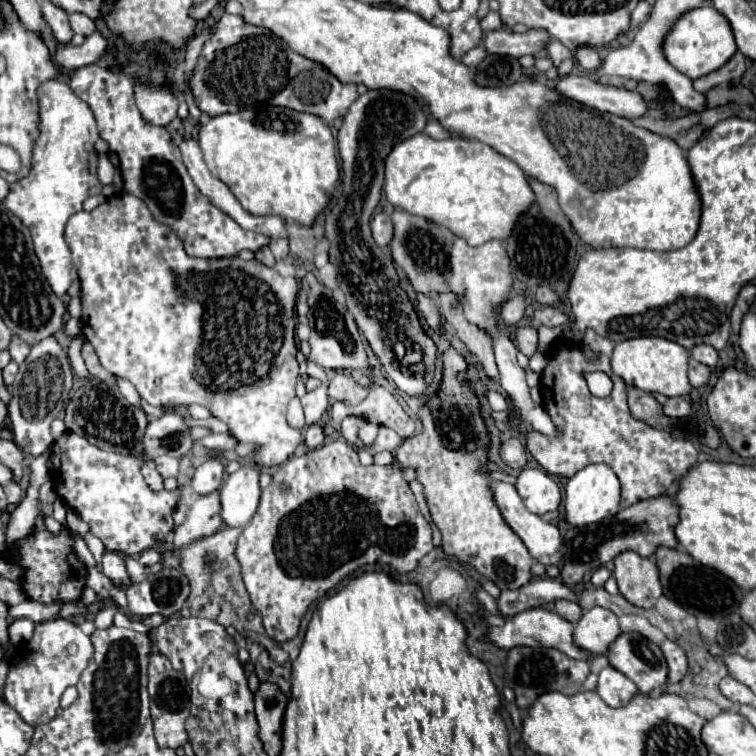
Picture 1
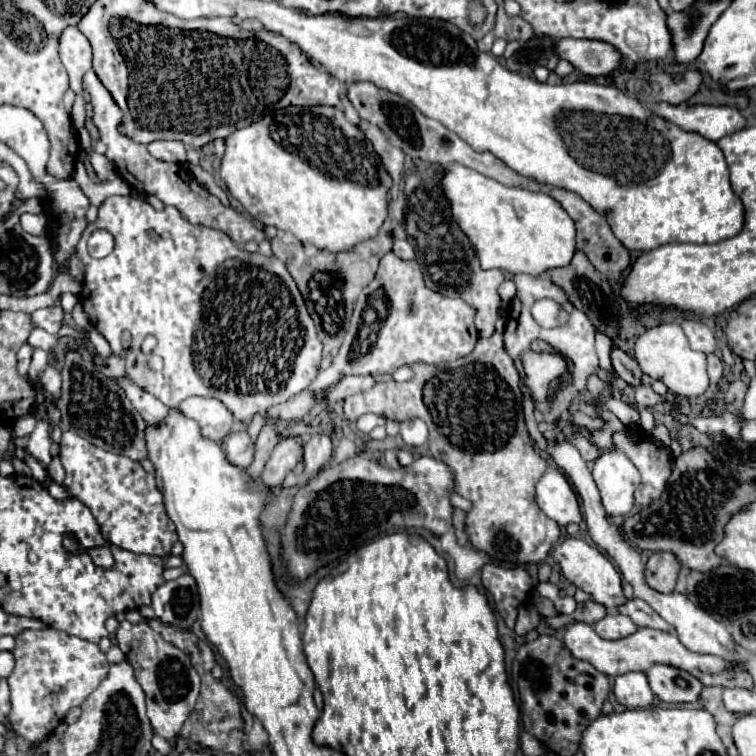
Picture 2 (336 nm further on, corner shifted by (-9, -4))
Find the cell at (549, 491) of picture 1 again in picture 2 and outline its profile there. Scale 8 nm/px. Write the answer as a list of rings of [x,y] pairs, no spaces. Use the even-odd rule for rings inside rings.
[[[548,469],[536,483],[536,503],[560,527],[582,521],[578,499],[564,473],[558,469]]]

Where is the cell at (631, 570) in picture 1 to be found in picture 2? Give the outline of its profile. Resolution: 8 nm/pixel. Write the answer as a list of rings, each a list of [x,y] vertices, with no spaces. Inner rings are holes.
[[[652,553],[646,561],[646,583],[660,593],[672,593],[678,571],[680,563],[674,553]]]

